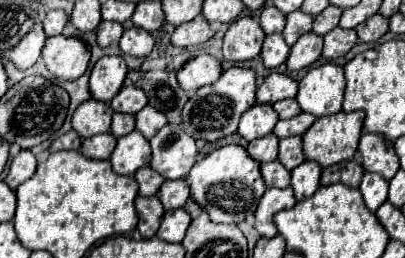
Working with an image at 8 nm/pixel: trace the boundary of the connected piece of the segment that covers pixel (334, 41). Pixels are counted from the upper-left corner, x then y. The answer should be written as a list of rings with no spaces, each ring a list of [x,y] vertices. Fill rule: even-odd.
[[[336,27],[332,29],[326,37],[324,37],[324,51],[322,55],[326,59],[338,59],[342,55],[346,55],[358,41],[358,35],[354,29],[342,29]]]

